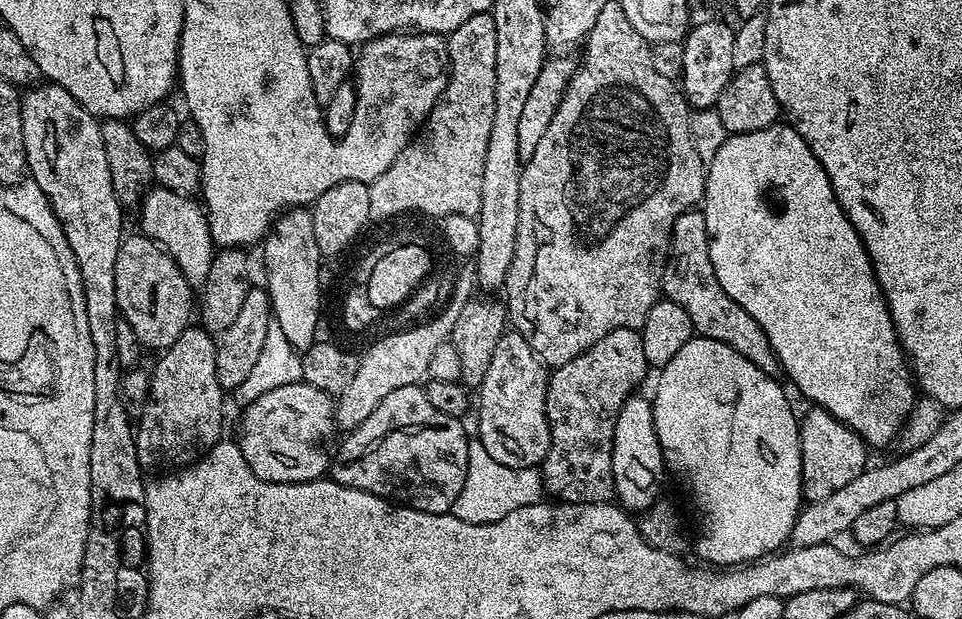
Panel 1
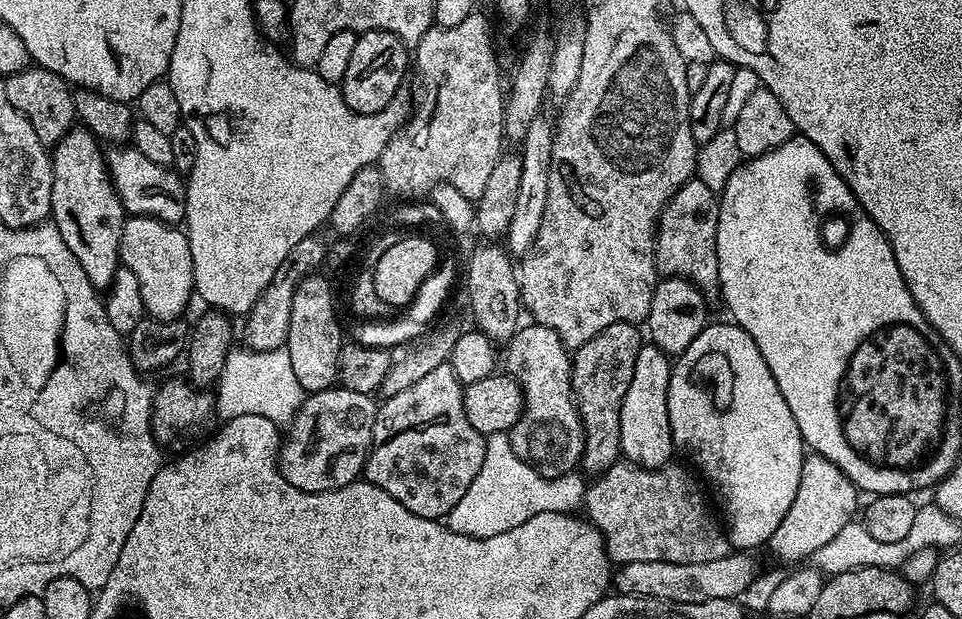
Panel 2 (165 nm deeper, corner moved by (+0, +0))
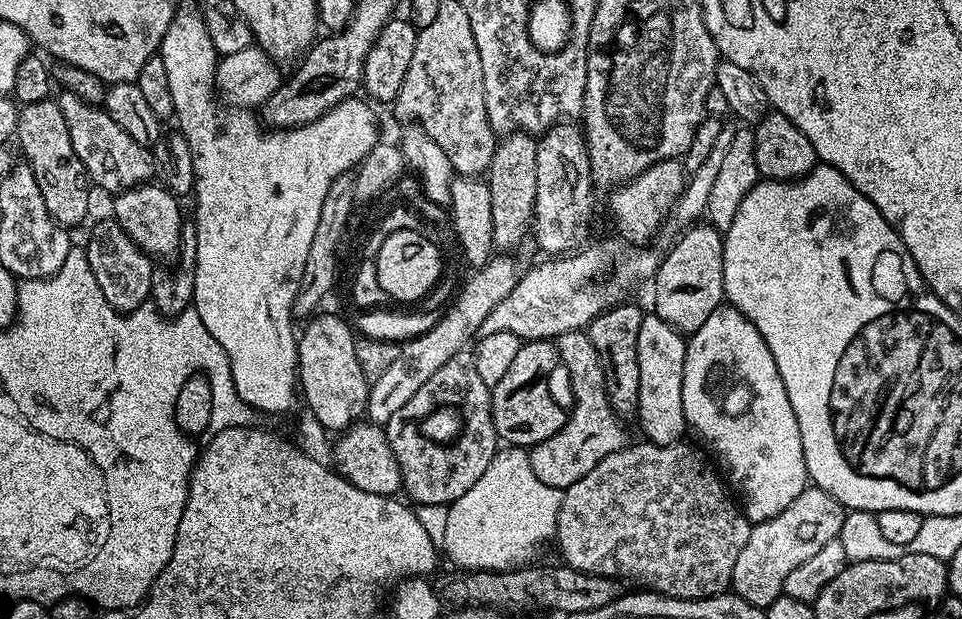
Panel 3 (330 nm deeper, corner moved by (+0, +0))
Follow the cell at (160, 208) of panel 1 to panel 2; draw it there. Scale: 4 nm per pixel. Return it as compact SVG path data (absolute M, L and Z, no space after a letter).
M135 146L109 147L106 163L128 216L153 216L155 220L174 225L179 225L184 220L186 184L172 168L154 166L154 162L149 162Z

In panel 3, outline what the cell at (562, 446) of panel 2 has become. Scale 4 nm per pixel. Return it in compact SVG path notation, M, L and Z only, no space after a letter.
M587 331L567 332L555 341L558 360L561 365L568 367L568 380L572 383L572 396L576 401L567 413L562 430L546 442L534 445L528 453L530 466L534 466L534 474L546 482L546 486L566 489L574 486L578 478L586 478L602 458L614 454L625 447L625 421L616 415L612 401L608 398L608 381L604 367L598 358L598 350L594 350L594 342L590 342Z

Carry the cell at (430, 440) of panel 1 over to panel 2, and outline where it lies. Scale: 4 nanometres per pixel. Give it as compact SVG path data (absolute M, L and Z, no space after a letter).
M447 363L383 402L376 410L372 449L364 464L363 479L378 490L386 490L410 514L443 521L482 470L485 437L466 418L464 385Z

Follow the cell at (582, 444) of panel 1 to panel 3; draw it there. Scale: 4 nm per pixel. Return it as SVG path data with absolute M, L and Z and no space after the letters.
M621 302L609 306L601 316L594 317L586 329L604 367L608 398L616 409L616 415L621 418L635 417L638 410L638 329L642 326L646 312L632 303Z

